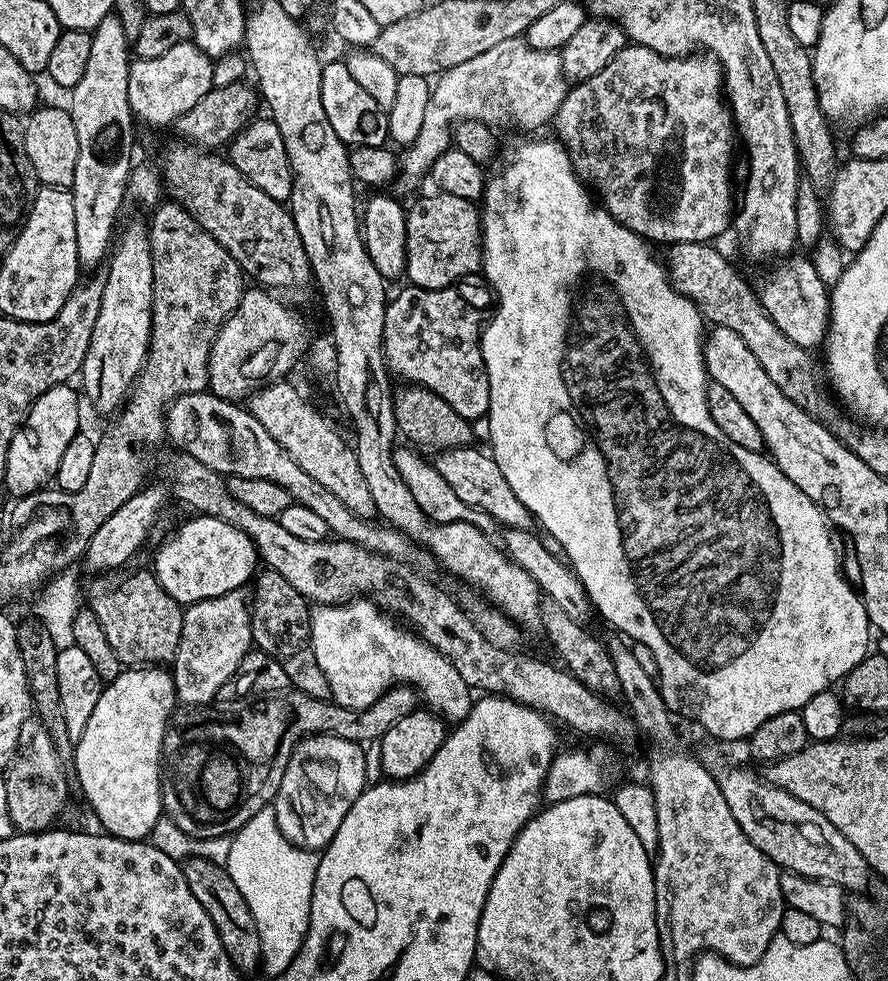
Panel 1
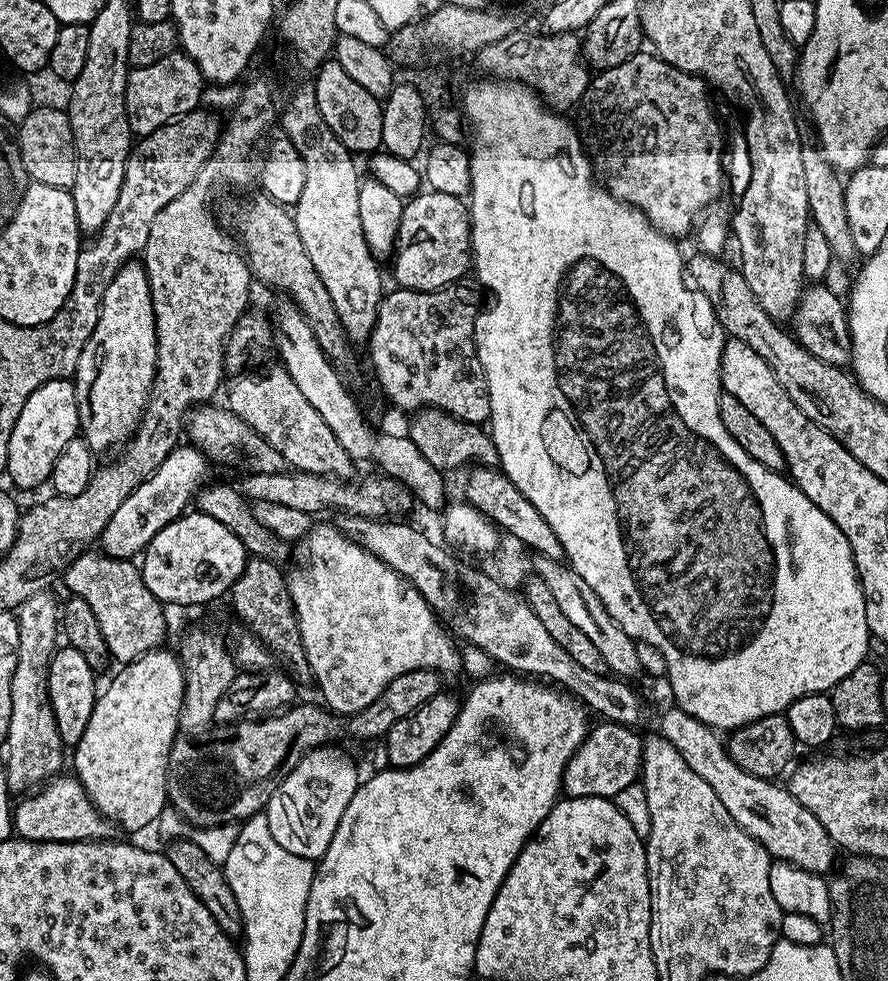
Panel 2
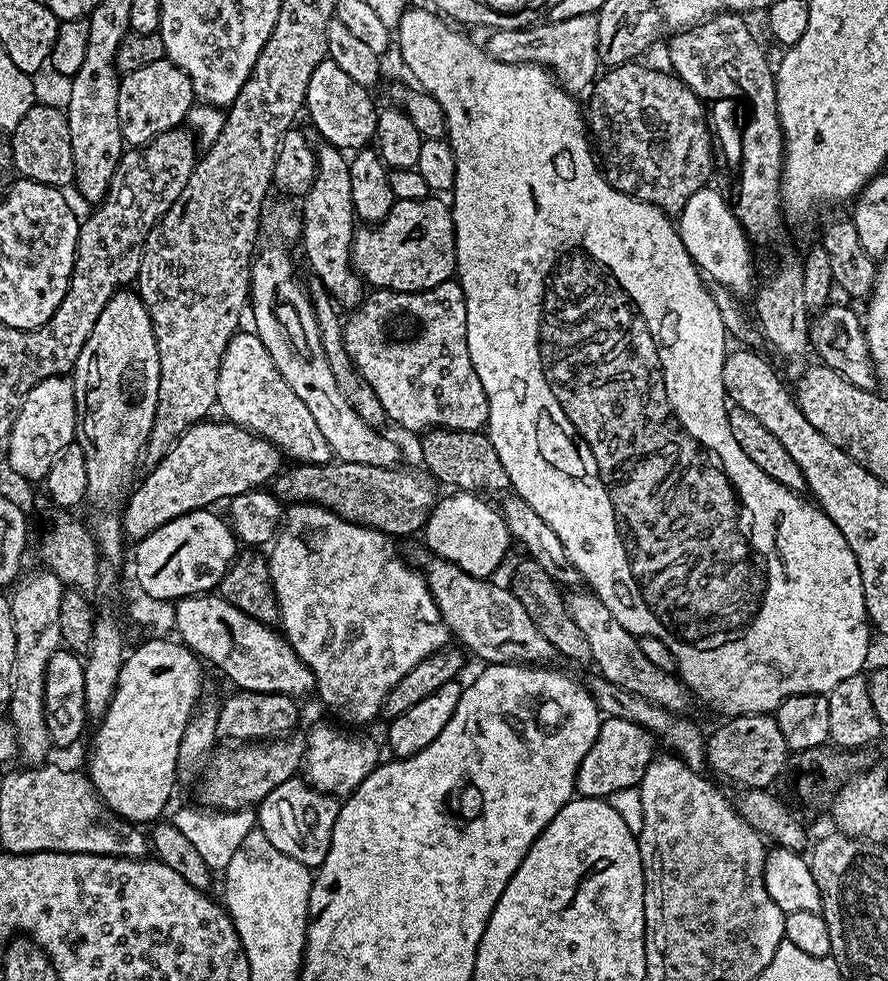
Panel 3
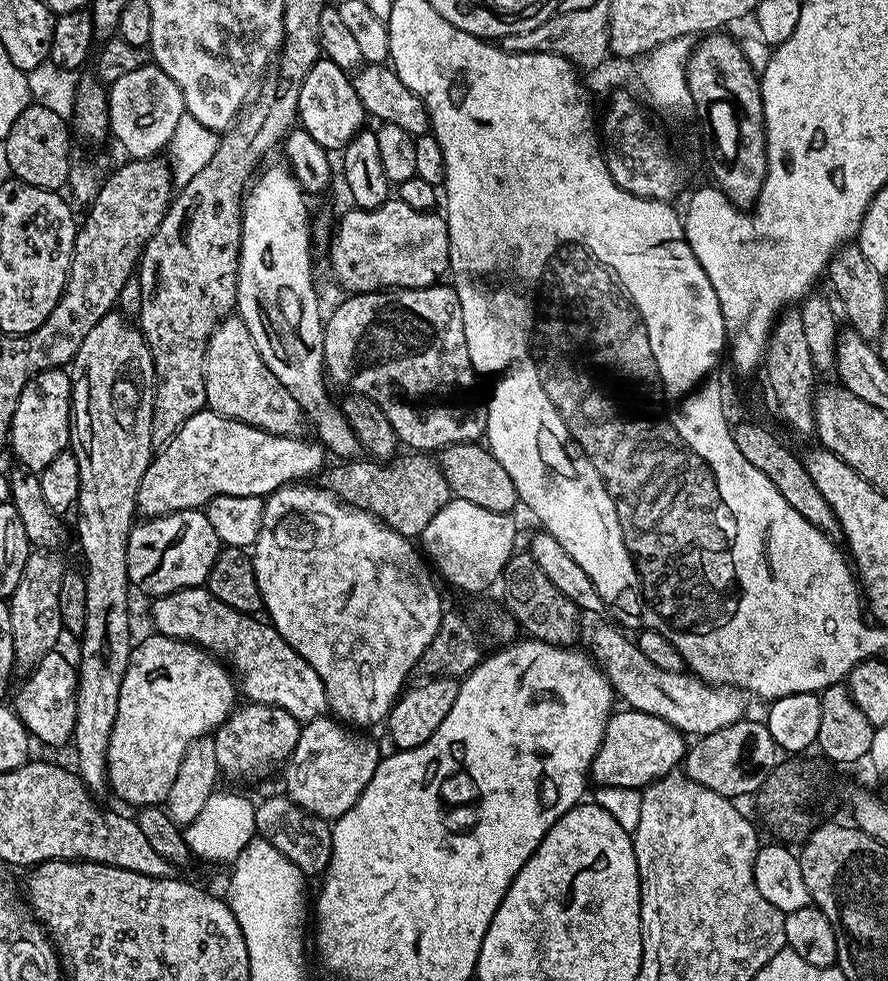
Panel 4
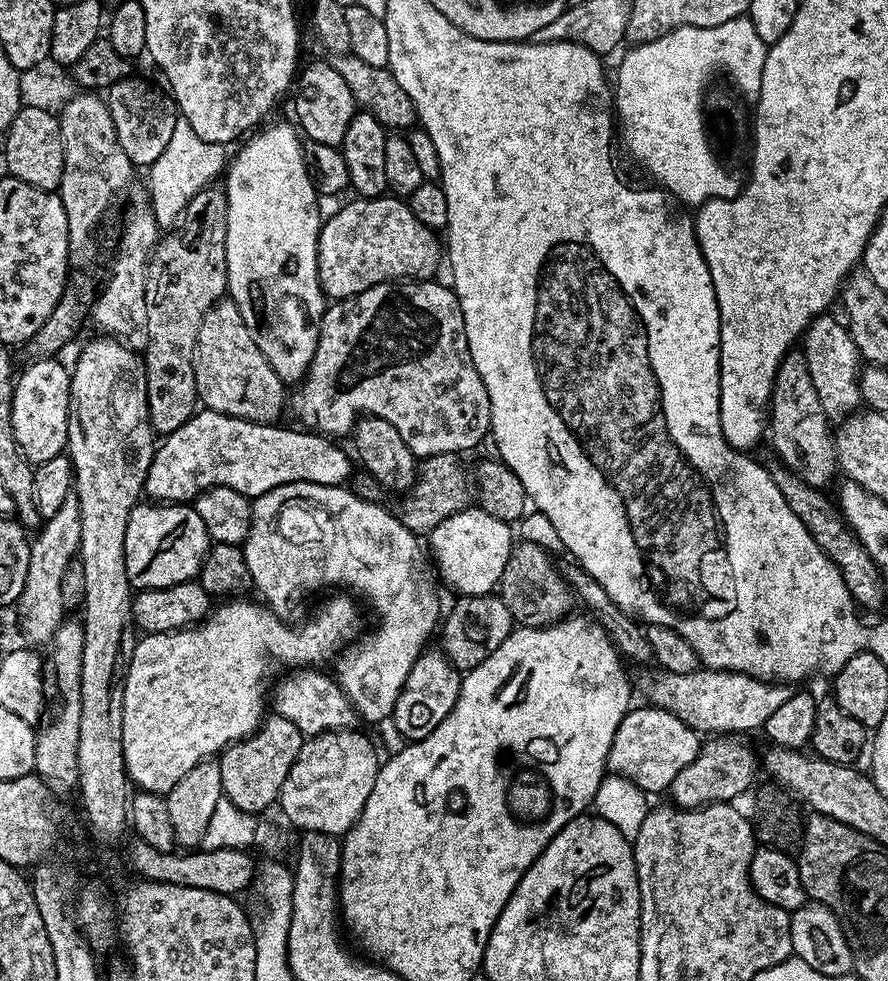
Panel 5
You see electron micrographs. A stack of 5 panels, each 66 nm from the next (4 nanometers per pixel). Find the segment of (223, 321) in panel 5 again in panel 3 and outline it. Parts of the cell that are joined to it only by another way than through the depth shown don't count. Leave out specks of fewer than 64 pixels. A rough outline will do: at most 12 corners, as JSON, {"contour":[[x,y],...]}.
{"contour":[[255,331],[218,370],[223,419],[296,464],[333,463],[306,402]]}

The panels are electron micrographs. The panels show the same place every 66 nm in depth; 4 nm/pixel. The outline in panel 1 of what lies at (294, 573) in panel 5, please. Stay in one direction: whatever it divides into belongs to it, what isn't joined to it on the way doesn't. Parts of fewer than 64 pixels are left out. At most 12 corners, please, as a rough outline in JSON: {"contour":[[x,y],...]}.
{"contour":[[372,598],[311,609],[331,699],[410,684],[441,717],[474,692]]}

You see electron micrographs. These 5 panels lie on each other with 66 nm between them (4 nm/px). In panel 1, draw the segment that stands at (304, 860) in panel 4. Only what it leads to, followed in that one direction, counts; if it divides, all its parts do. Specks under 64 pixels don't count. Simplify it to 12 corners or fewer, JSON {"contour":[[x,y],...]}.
{"contour":[[305,736],[276,791],[276,827],[332,841],[365,787],[361,745]]}

